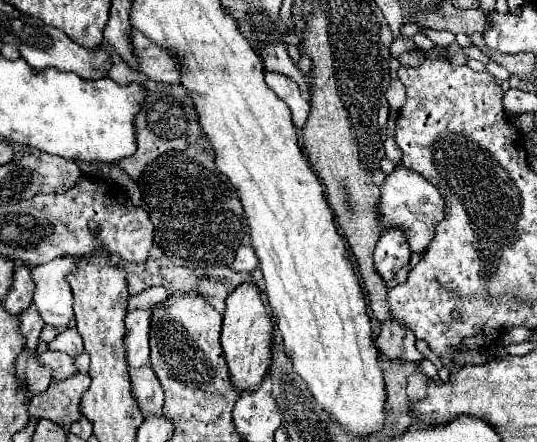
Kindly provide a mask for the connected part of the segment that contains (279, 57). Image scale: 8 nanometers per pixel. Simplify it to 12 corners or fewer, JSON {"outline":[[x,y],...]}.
{"outline":[[276,42],[262,50],[264,68],[296,80],[310,96],[310,84],[290,60],[286,44]]}

